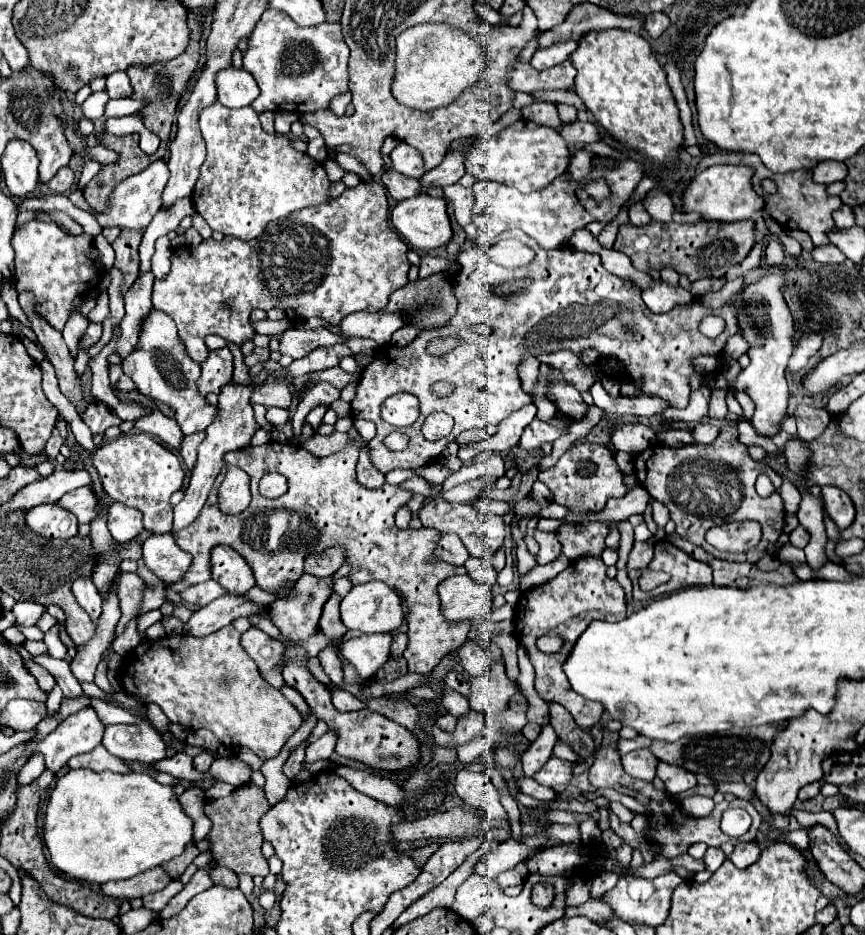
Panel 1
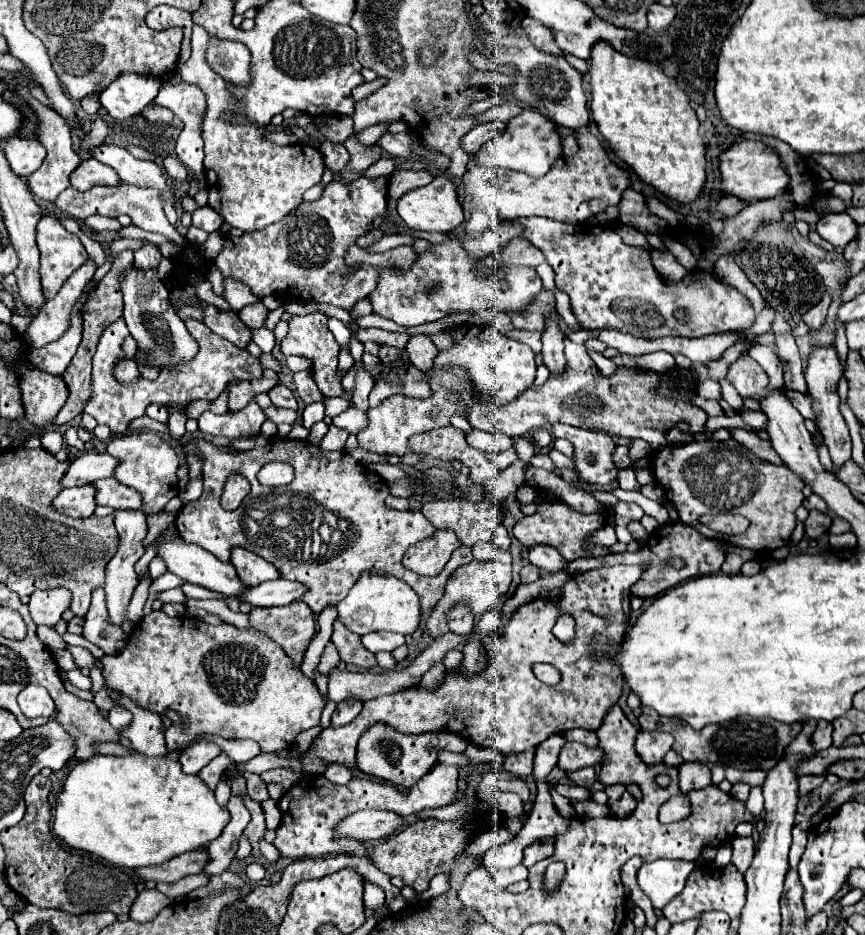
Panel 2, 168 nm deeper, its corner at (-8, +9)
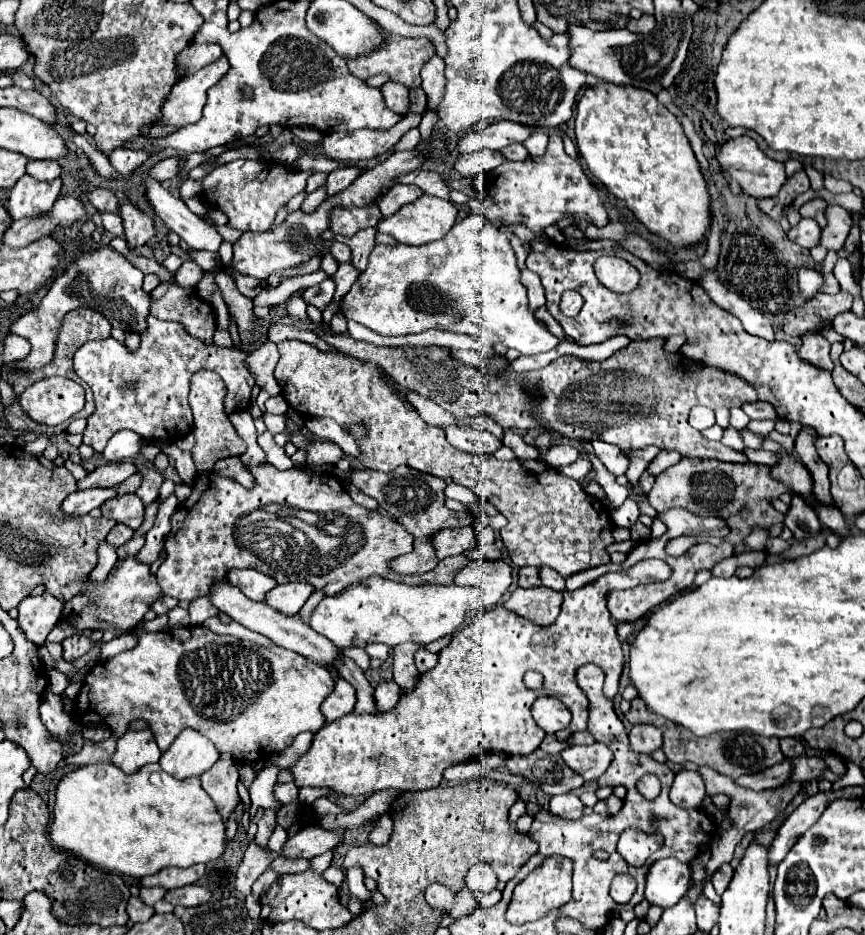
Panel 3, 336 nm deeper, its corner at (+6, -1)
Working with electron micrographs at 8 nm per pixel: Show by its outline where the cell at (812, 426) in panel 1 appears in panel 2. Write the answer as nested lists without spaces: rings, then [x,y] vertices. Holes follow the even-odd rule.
[[[788,392],[792,404],[800,410],[800,414],[808,420],[814,420],[816,422],[816,414],[814,414],[814,408],[812,408],[812,396],[810,394],[802,394],[802,392]]]

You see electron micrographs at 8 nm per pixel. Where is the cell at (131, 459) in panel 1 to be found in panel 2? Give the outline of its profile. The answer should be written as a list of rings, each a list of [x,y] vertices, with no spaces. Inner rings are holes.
[[[130,432],[130,434],[122,434],[116,436],[108,442],[106,452],[110,456],[114,456],[118,460],[118,466],[114,470],[114,478],[124,484],[130,486],[134,490],[140,492],[142,496],[142,510],[150,516],[150,514],[158,514],[164,510],[164,506],[178,496],[178,466],[180,460],[174,452],[174,448],[158,434],[154,432]]]

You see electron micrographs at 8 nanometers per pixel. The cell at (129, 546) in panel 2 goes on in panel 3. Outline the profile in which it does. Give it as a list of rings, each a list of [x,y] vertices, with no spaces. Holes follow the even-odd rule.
[[[116,524],[116,526],[110,530],[110,534],[106,536],[106,540],[108,540],[114,548],[118,548],[118,546],[126,544],[132,536],[134,536],[134,530],[132,530],[132,528],[128,528],[126,524]]]

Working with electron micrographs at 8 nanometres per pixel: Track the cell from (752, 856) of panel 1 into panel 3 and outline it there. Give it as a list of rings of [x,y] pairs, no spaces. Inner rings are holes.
[[[724,864],[718,872],[714,872],[714,876],[712,876],[712,886],[714,886],[714,890],[716,890],[718,894],[722,894],[722,892],[728,888],[730,880],[732,880],[732,866],[730,866],[730,864]]]

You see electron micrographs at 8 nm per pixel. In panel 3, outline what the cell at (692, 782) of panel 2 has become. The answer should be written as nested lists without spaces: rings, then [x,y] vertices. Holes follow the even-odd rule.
[[[680,770],[674,778],[674,784],[670,790],[670,800],[682,808],[702,810],[704,798],[706,798],[706,790],[704,790],[702,776],[698,772]]]

